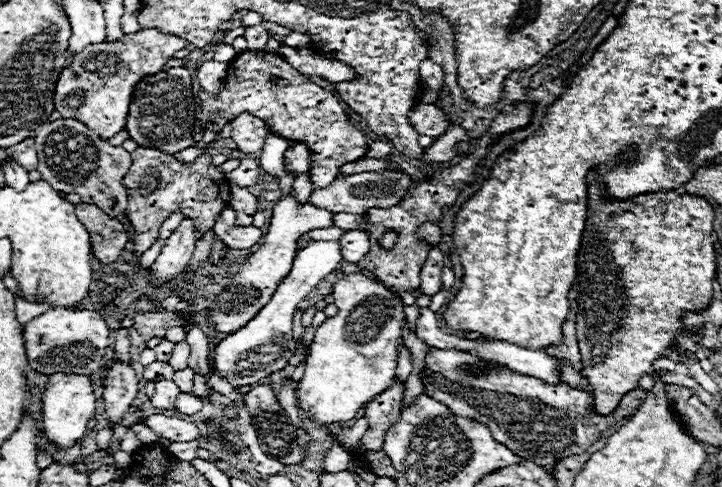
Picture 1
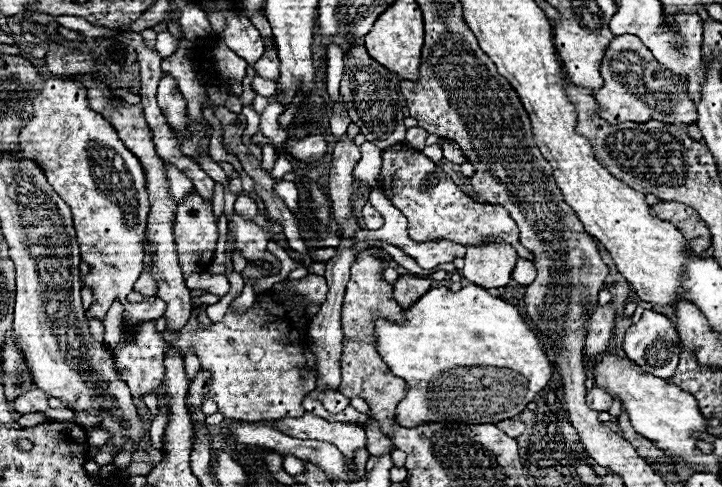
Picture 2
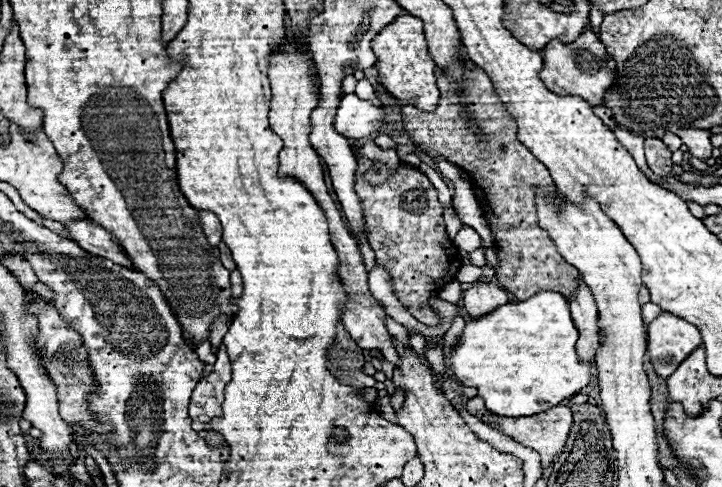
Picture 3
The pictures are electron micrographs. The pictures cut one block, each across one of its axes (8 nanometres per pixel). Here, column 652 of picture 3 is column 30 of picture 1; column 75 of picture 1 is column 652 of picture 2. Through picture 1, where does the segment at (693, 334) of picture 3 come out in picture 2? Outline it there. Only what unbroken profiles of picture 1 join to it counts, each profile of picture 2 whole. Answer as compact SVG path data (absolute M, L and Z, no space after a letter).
M644 310L640 322L628 328L622 348L632 362L644 368L644 372L650 372L660 378L672 378L676 372L676 364L680 356L680 340L676 326L664 314L658 314L654 310Z

